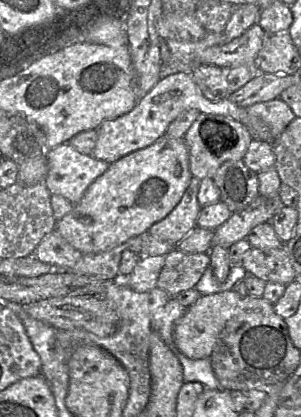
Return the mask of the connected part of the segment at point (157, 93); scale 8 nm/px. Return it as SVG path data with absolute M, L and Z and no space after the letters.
M180 72L160 78L157 84L139 99L130 112L104 121L97 128L97 142L91 155L111 164L134 151L146 148L165 135L170 123L189 109L196 109L203 114L230 117L246 125L251 132L252 139L273 143L270 131L262 120L250 115L246 108L237 106L229 98L219 101L207 99L198 89L191 73Z

